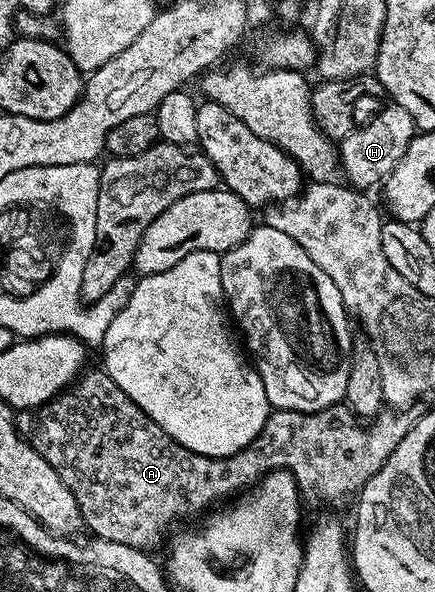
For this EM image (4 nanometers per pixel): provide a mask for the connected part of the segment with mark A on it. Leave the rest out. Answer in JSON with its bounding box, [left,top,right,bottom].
[16,372,418,551]

